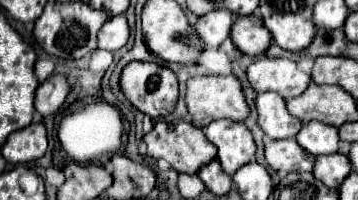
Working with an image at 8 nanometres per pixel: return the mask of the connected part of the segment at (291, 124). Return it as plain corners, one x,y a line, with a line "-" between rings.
257,93
257,123
269,139
293,139
301,129
301,121
291,117
285,109
285,99
277,93

